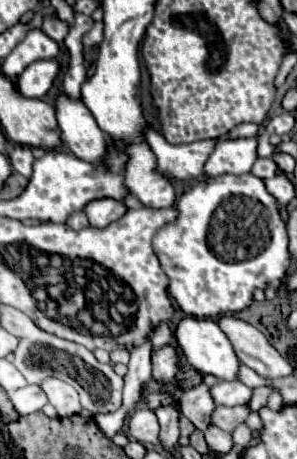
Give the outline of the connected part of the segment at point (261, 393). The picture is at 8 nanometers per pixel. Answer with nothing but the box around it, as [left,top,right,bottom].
[250,385,276,411]

